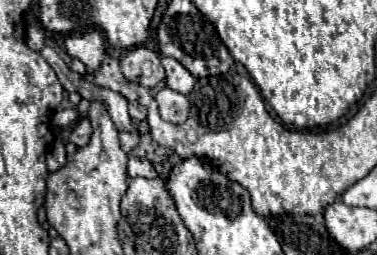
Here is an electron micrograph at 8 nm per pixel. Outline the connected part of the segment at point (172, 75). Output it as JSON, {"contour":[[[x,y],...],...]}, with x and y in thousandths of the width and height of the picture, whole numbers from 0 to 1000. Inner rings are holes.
{"contour":[[[427,227],[427,251],[438,267],[438,322],[454,353],[464,361],[480,361],[480,369],[501,369],[512,329],[517,329],[517,306],[459,227]]]}

